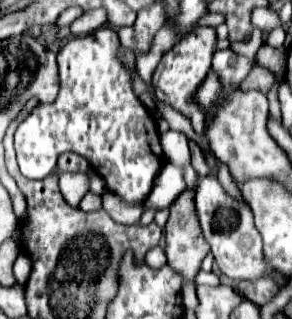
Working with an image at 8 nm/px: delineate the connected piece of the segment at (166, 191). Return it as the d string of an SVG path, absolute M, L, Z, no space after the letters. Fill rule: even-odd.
M164 164L162 170L158 172L158 178L154 180L152 192L146 200L146 208L168 208L170 202L174 202L174 198L186 188L182 170L178 166L172 164Z

